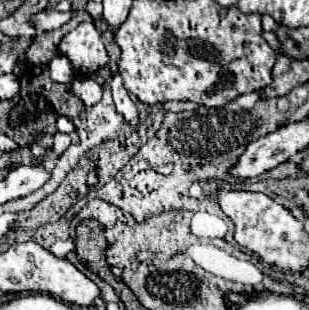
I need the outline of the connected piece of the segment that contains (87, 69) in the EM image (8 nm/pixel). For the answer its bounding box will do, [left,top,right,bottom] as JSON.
[58,22,110,76]

